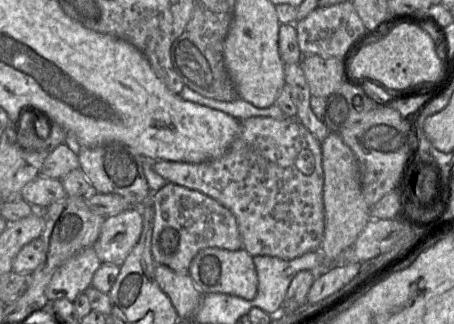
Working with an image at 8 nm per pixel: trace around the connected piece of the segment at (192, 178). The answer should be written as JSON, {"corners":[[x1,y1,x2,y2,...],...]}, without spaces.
{"corners":[[250,117,239,121,239,132,229,149,221,157,202,163,154,161,153,170,166,179,168,183,174,183,192,190,200,191,228,208,236,218,243,248,252,257,266,255,291,260,307,252,320,250,325,227,323,205,324,173,322,168,321,143,300,123,297,118,274,119,270,117]]}

